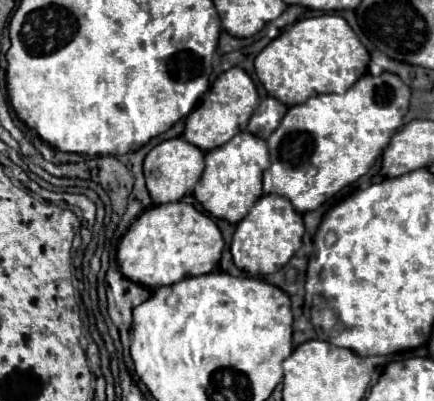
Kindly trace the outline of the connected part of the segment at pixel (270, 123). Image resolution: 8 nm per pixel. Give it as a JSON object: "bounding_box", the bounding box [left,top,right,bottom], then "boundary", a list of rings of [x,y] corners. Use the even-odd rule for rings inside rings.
{"bounding_box":[248,98,288,140],"boundary":[[[264,98],[260,102],[260,106],[256,108],[256,112],[252,114],[250,122],[248,122],[248,132],[252,132],[254,136],[266,140],[280,124],[282,116],[286,114],[288,106],[284,106],[282,102],[278,102],[276,98]]]}

